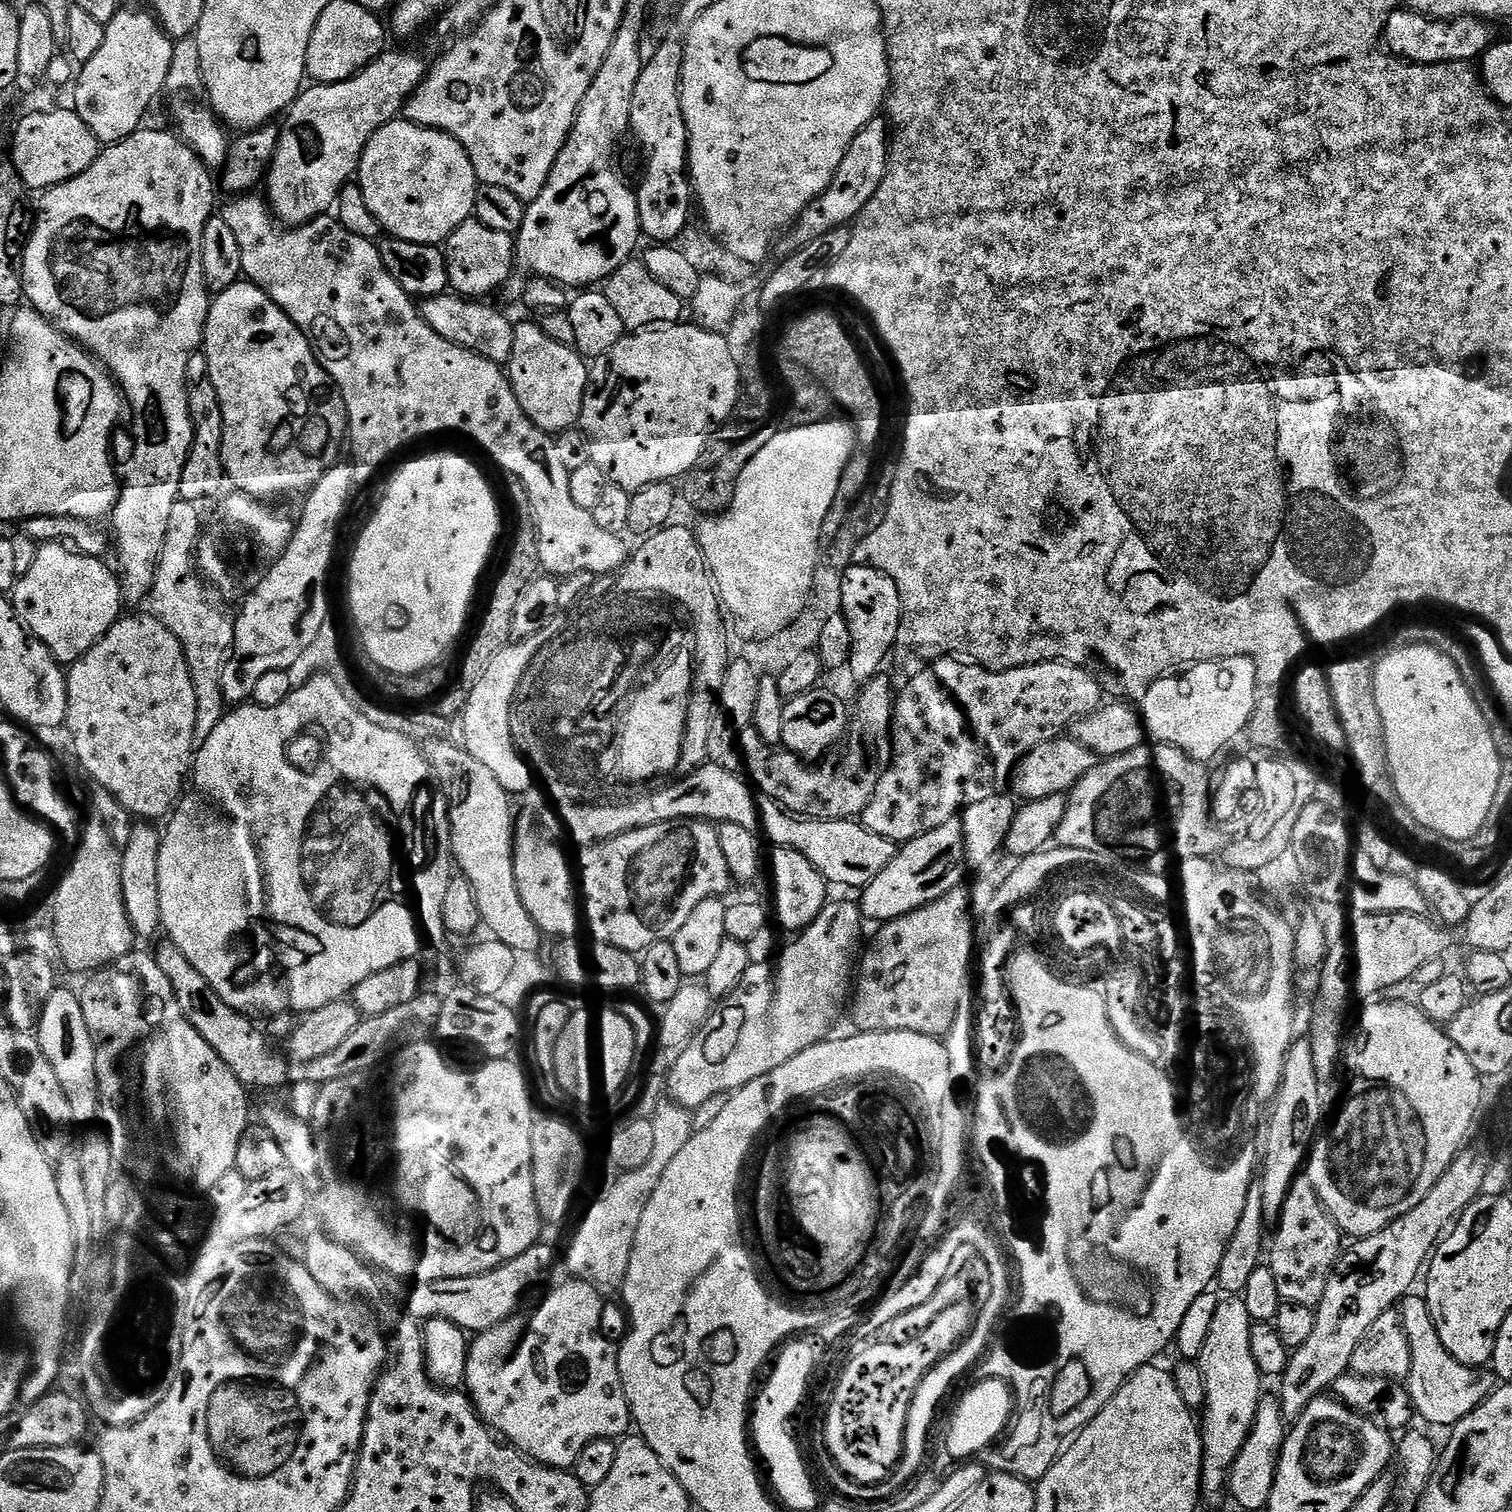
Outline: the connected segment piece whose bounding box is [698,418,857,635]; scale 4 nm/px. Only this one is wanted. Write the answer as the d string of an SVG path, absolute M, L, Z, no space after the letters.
M827 418L801 428L777 431L770 442L759 445L755 455L748 459L752 469L742 482L742 491L736 492L736 508L699 521L700 548L720 594L722 608L732 608L736 620L755 635L771 634L784 628L784 623L799 609L807 584L811 584L814 562L822 554L822 524L834 505L843 471L856 449L856 429L847 419Z

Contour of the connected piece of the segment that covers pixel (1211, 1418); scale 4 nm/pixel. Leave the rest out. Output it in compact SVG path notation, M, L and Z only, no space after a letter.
M1229 1295L1221 1299L1218 1310L1214 1310L1214 1322L1210 1326L1210 1335L1206 1338L1206 1346L1202 1346L1202 1354L1198 1361L1204 1383L1204 1407L1202 1409L1204 1469L1200 1479L1200 1491L1207 1499L1209 1496L1210 1499L1216 1500L1220 1495L1222 1497L1225 1495L1228 1472L1254 1426L1254 1414L1258 1410L1258 1402L1262 1395L1262 1389L1260 1389L1262 1377L1254 1362L1254 1354L1250 1350L1250 1330L1253 1323L1250 1310L1246 1310L1246 1302L1243 1298L1239 1295Z

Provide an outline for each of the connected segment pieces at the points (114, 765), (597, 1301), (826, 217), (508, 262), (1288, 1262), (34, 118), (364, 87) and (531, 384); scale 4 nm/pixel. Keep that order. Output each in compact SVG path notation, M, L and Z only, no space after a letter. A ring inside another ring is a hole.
M151 614L145 616L121 615L115 626L103 636L103 638L86 653L83 660L76 661L66 672L68 678L68 719L66 729L72 735L72 748L76 751L76 760L96 779L95 783L101 788L110 790L114 798L118 798L126 811L133 817L144 822L156 822L159 816L167 817L175 809L186 785L190 780L190 773L194 767L194 728L195 728L195 692L194 682L191 681L191 672L184 657L183 646L179 638L175 637Z
M583 1278L572 1279L576 1280L566 1281L567 1279L565 1279L562 1283L553 1287L531 1309L533 1312L529 1316L524 1316L525 1314L514 1315L506 1322L502 1322L490 1330L479 1333L468 1346L468 1361L466 1362L466 1374L464 1375L463 1383L467 1395L472 1397L472 1404L476 1408L476 1413L482 1417L485 1424L493 1432L499 1434L508 1443L513 1444L524 1456L528 1456L532 1460L536 1460L539 1464L545 1464L551 1468L571 1469L575 1465L578 1454L582 1454L582 1450L586 1450L586 1446L590 1446L590 1442L594 1442L595 1440L619 1441L621 1438L629 1435L630 1429L634 1424L632 1411L626 1398L626 1390L622 1386L617 1345L615 1343L612 1345L604 1337L603 1330L600 1329L600 1323L604 1320L603 1298L605 1299L605 1297L602 1295L601 1289L595 1288L593 1284L587 1284Z
M887 119L871 120L857 134L854 142L850 142L850 150L846 150L846 158L842 158L842 166L838 166L830 187L818 199L810 202L810 206L796 221L791 231L779 241L779 251L781 248L784 254L793 253L835 228L851 225L866 206L866 202L870 202L870 198L874 198L878 186L882 186L882 178L886 174L888 165L889 151L890 125Z
M470 218L458 226L449 234L448 239L442 245L442 251L446 258L446 274L448 275L448 287L457 296L465 298L488 298L491 292L496 292L508 279L516 268L516 241L513 233L502 230L490 230L490 226L482 226L482 222Z
M1307 1174L1297 1176L1290 1186L1290 1194L1286 1194L1286 1202L1275 1228L1276 1237L1270 1240L1272 1253L1267 1253L1266 1264L1272 1269L1280 1299L1315 1309L1322 1302L1322 1294L1326 1294L1328 1280L1342 1255L1342 1233L1326 1210L1322 1198L1318 1198L1318 1190L1314 1190L1314 1182L1310 1182Z
M56 108L53 112L32 112L17 122L10 162L16 167L25 189L47 190L85 172L100 157L101 151L100 139L77 112Z
M385 50L378 59L369 62L349 80L333 84L313 83L305 87L283 117L284 124L279 125L278 146L272 165L268 167L266 199L273 217L285 226L299 226L315 216L325 215L337 203L344 186L357 175L364 147L370 138L382 125L389 124L401 115L414 90L424 81L425 71L426 60L424 64L418 53Z
M517 323L514 350L510 353L506 371L518 406L522 406L526 418L530 418L534 426L549 434L559 434L579 425L590 368L575 347L567 348L562 342L554 342L550 334L540 329L539 323Z

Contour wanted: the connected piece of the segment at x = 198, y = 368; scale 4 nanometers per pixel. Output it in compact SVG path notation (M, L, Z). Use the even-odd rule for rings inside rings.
M203 351L195 352L190 358L186 366L186 378L190 418L194 426L194 442L190 446L190 458L186 458L186 470L182 470L180 499L193 502L212 499L215 501L226 488L222 462L222 406L218 402L218 390L214 390L214 382L208 380L208 363Z

